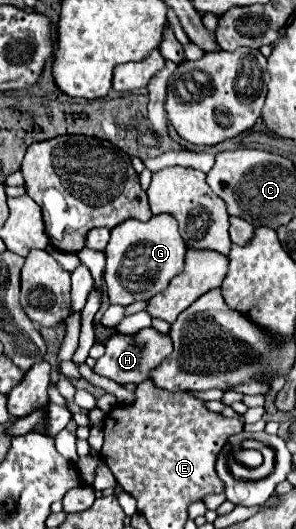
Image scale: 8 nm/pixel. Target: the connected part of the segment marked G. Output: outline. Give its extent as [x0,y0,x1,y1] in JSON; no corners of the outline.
[105,215,187,305]

